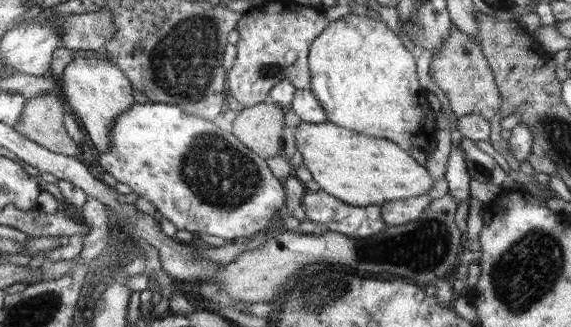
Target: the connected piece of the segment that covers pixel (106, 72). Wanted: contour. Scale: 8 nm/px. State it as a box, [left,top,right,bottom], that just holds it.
[59,51,135,152]

